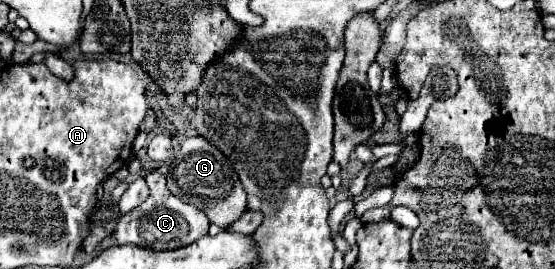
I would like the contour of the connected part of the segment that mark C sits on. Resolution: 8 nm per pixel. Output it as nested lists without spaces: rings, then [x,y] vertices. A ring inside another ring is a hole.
[[[152,171],[146,175],[146,183],[150,189],[150,197],[146,199],[146,203],[142,203],[138,209],[126,213],[118,221],[114,237],[120,245],[132,243],[132,245],[146,247],[146,249],[168,251],[168,249],[186,247],[208,233],[208,227],[210,227],[208,217],[202,211],[198,211],[194,205],[188,205],[188,203],[180,201],[178,197],[174,197],[166,187],[164,175],[160,175],[158,171]]]

